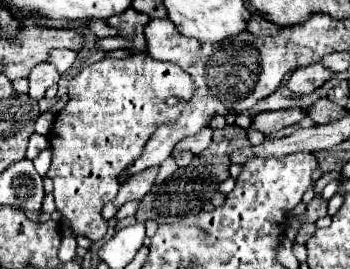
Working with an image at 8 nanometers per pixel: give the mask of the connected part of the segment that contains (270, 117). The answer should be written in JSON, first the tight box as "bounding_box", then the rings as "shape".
{"bounding_box":[249,109,305,135],"shape":[[[281,109],[281,111],[267,111],[253,117],[253,123],[249,129],[261,131],[265,135],[271,135],[283,127],[295,125],[305,117],[303,109]]]}

